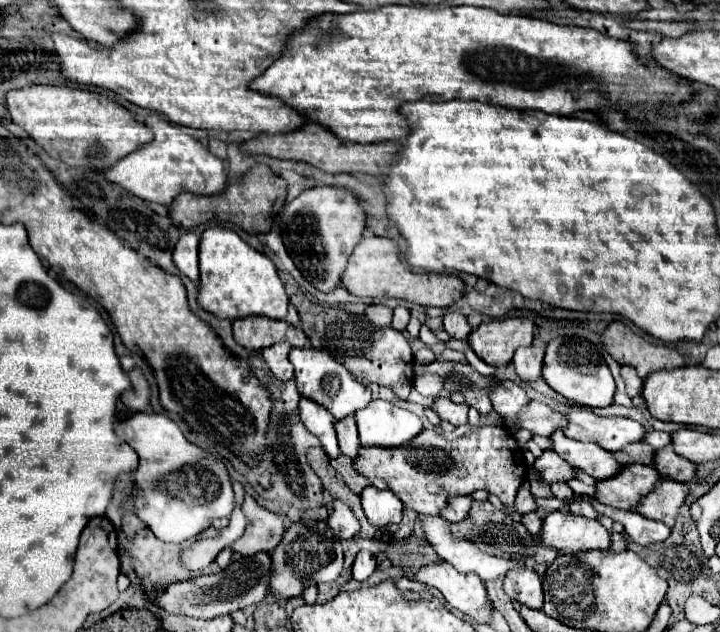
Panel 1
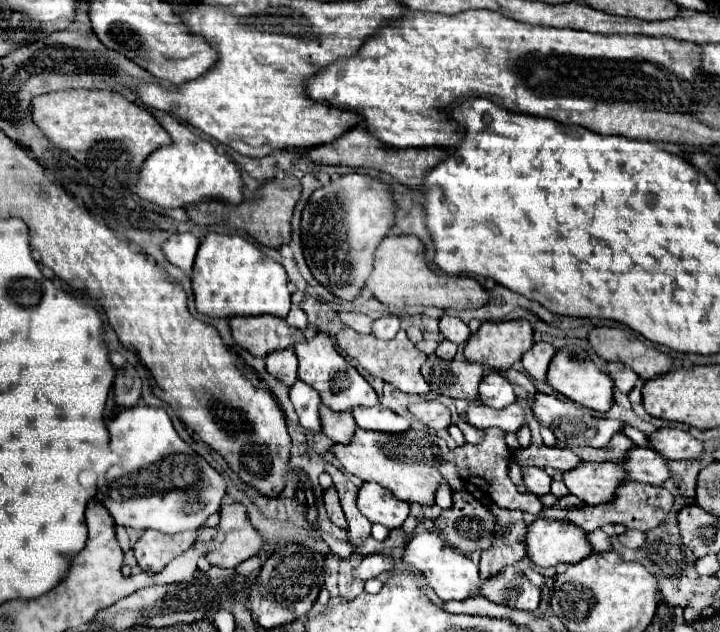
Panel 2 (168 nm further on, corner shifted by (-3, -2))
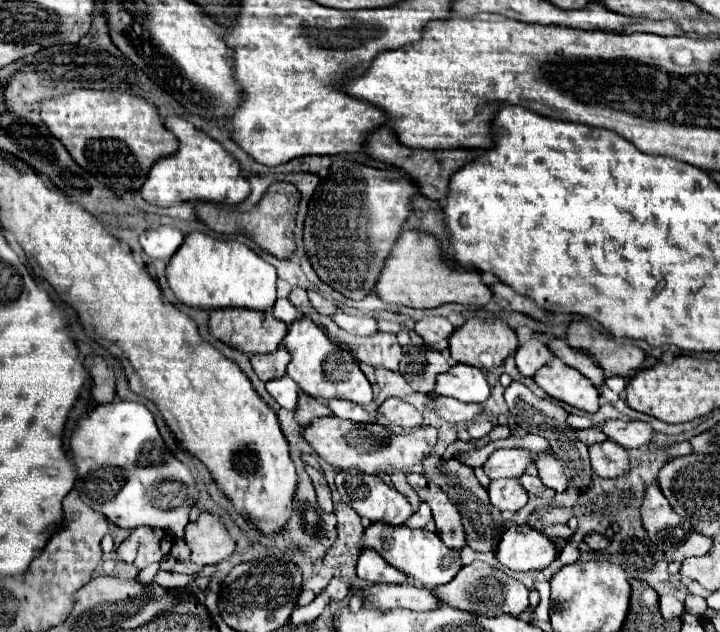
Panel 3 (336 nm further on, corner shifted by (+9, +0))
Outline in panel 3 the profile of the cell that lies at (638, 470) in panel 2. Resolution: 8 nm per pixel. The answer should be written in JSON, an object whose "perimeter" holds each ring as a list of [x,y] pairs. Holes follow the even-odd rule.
{"perimeter":[[[612,441],[592,445],[592,447],[588,447],[588,453],[590,453],[590,463],[592,463],[592,469],[594,469],[594,475],[614,479],[614,477],[628,471],[626,449],[612,443]]]}

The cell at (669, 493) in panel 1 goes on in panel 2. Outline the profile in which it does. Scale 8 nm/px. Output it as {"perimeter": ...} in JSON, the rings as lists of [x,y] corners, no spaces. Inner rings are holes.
{"perimeter":[[[626,481],[620,491],[616,491],[616,499],[612,503],[604,503],[604,505],[586,505],[586,507],[576,507],[570,509],[566,519],[578,527],[582,527],[584,531],[594,531],[604,527],[606,523],[622,523],[628,529],[640,529],[640,531],[650,531],[654,527],[658,527],[660,523],[664,523],[664,519],[668,517],[670,509],[674,505],[674,495],[670,495],[668,489],[658,487],[658,485],[646,485],[646,483],[634,483],[634,481]]]}

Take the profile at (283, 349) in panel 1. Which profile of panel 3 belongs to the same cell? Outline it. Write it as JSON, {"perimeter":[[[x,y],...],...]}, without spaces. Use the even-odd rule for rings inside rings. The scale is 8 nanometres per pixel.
{"perimeter":[[[278,347],[274,353],[266,353],[266,355],[252,355],[252,367],[256,371],[256,375],[262,381],[270,381],[270,379],[278,379],[282,375],[286,375],[286,365],[290,363],[290,353],[286,351],[286,347]]]}

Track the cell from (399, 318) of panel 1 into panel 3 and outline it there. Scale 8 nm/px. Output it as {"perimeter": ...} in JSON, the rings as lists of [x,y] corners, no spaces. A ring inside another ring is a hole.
{"perimeter":[[[336,311],[332,319],[340,329],[352,335],[374,335],[378,331],[374,317],[358,317],[358,315],[346,315],[342,311]]]}

